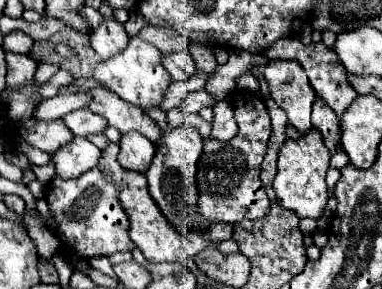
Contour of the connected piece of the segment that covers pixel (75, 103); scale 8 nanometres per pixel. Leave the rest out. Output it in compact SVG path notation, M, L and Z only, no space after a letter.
M71 93L71 95L55 95L51 99L45 99L37 111L35 111L35 119L59 119L63 115L67 115L69 111L75 109L83 109L91 103L91 95L89 93Z

